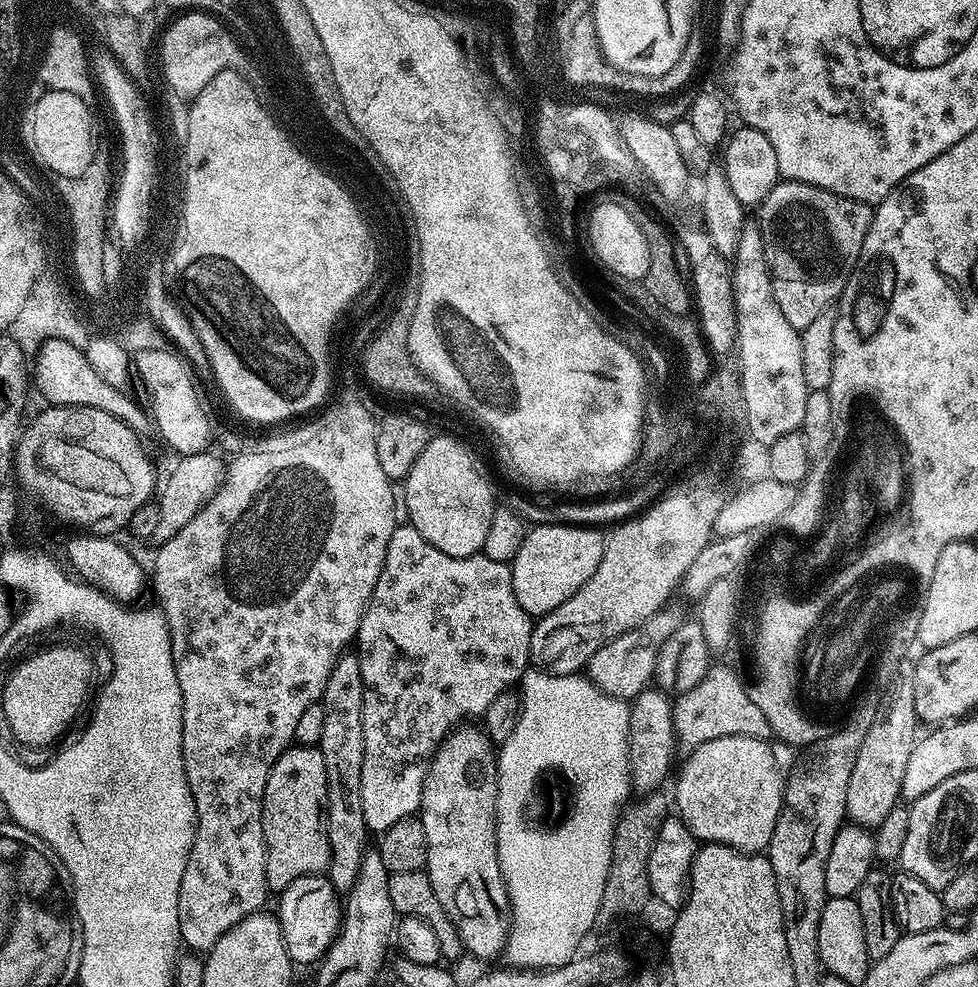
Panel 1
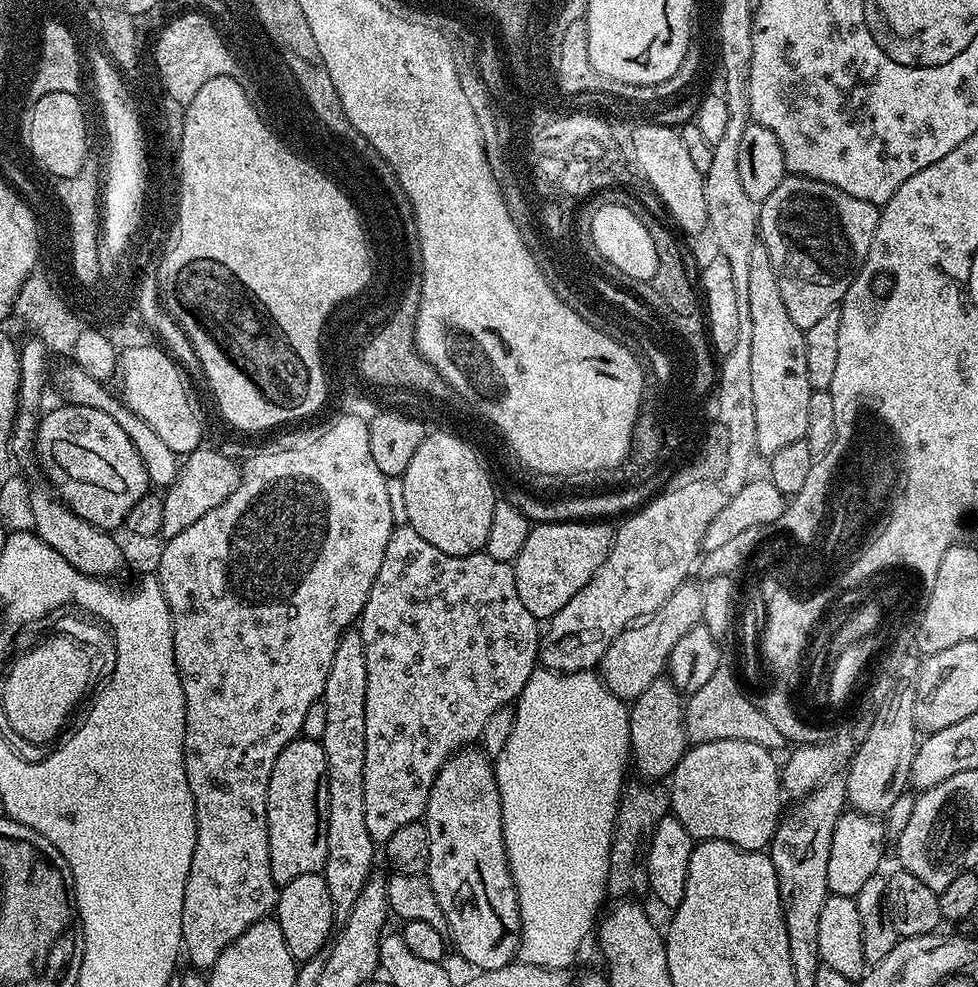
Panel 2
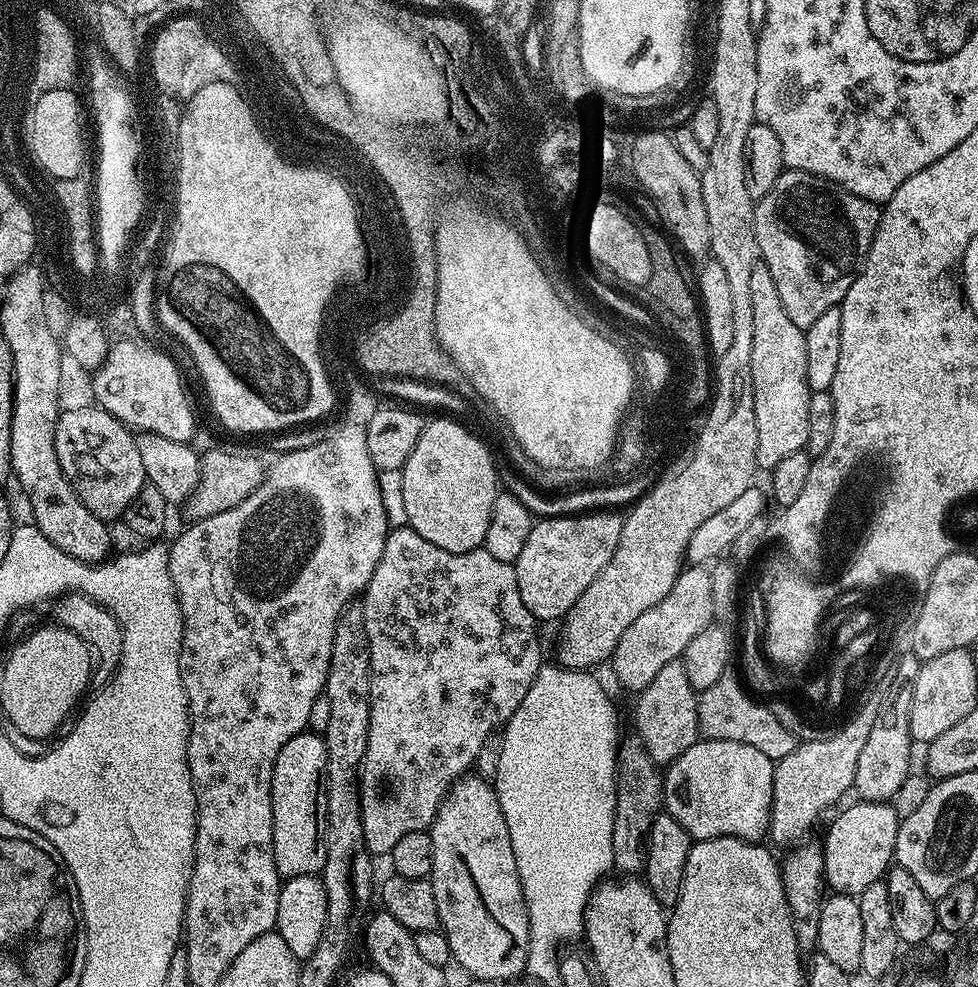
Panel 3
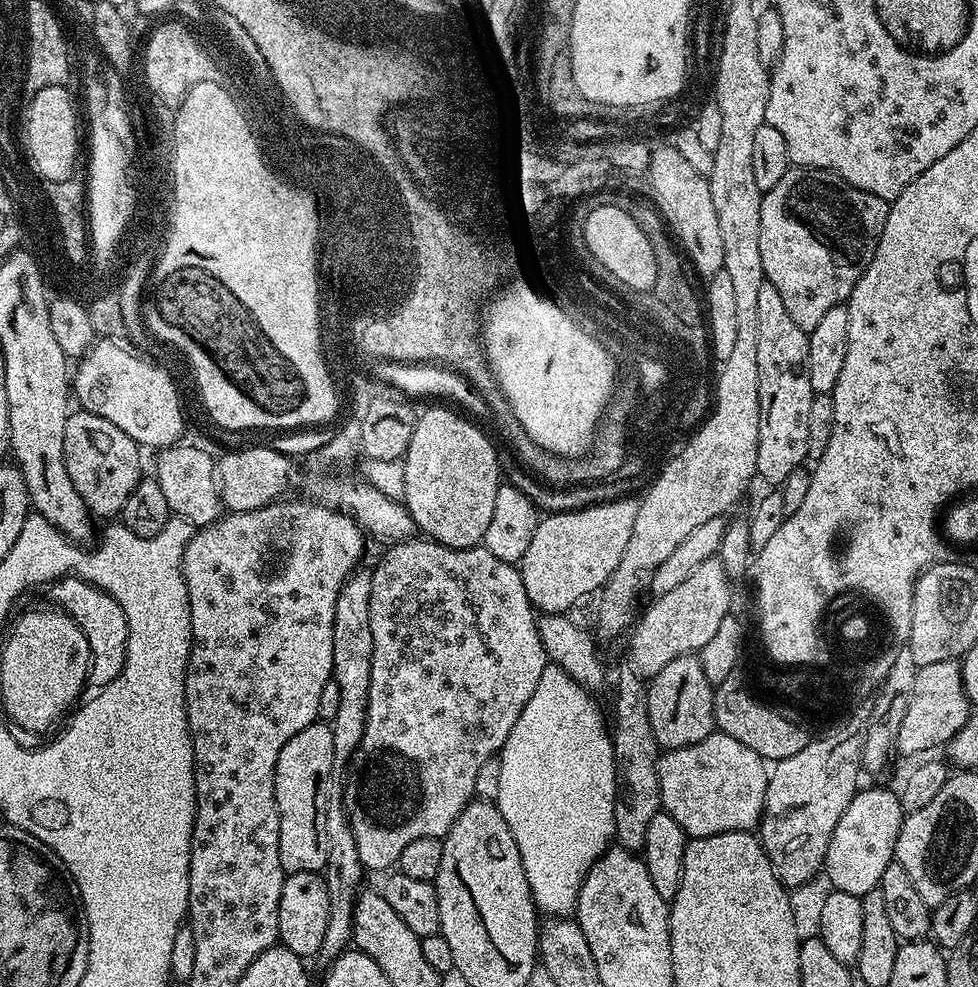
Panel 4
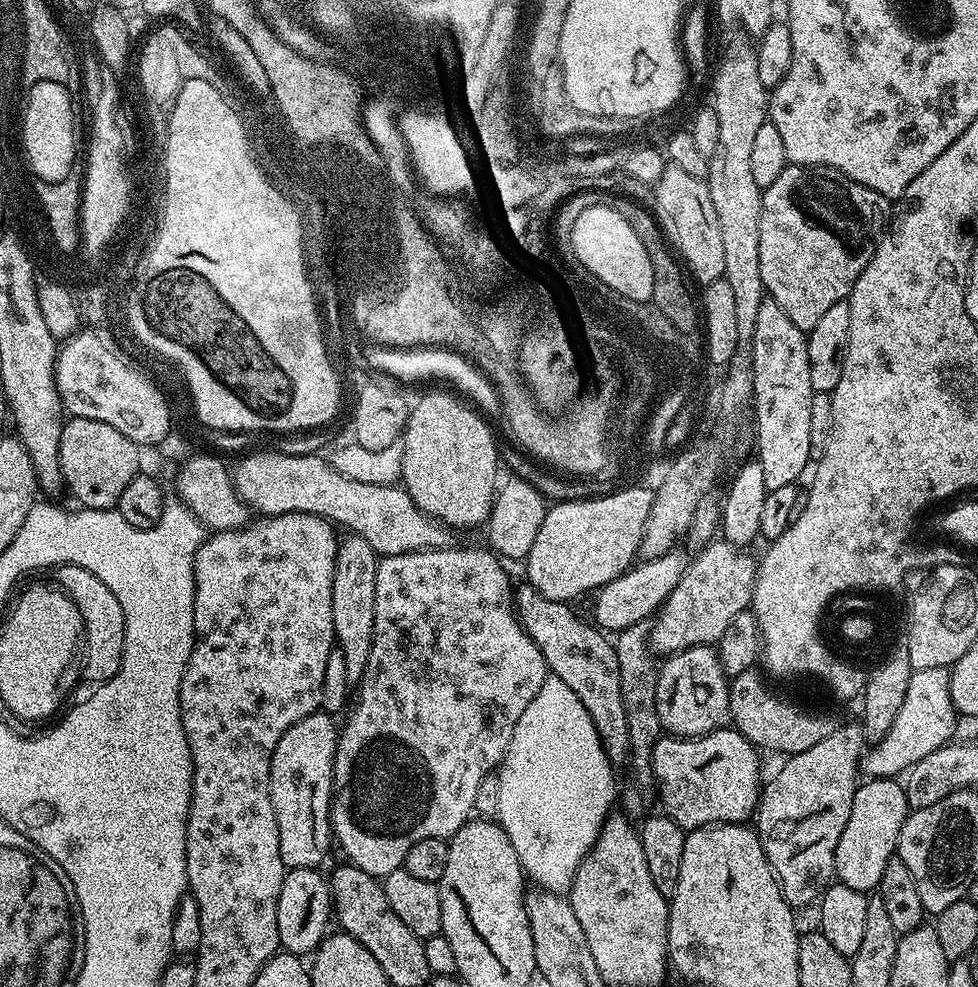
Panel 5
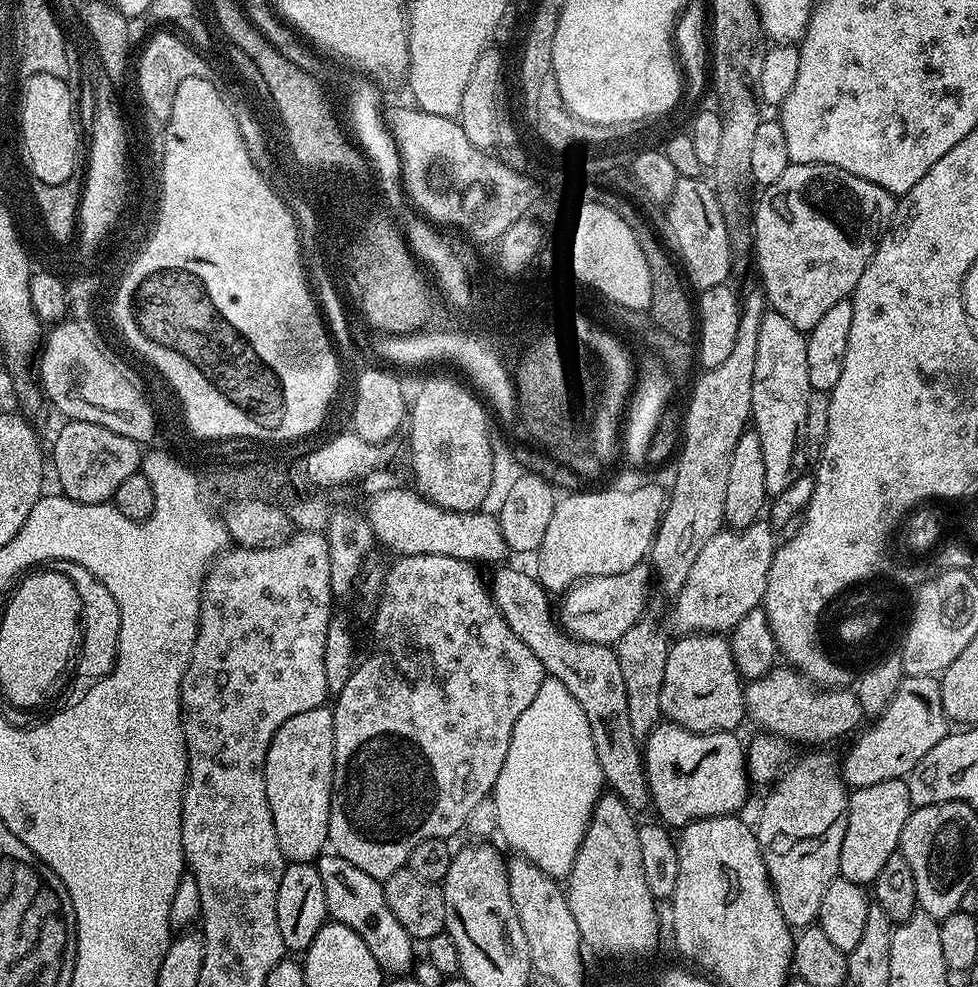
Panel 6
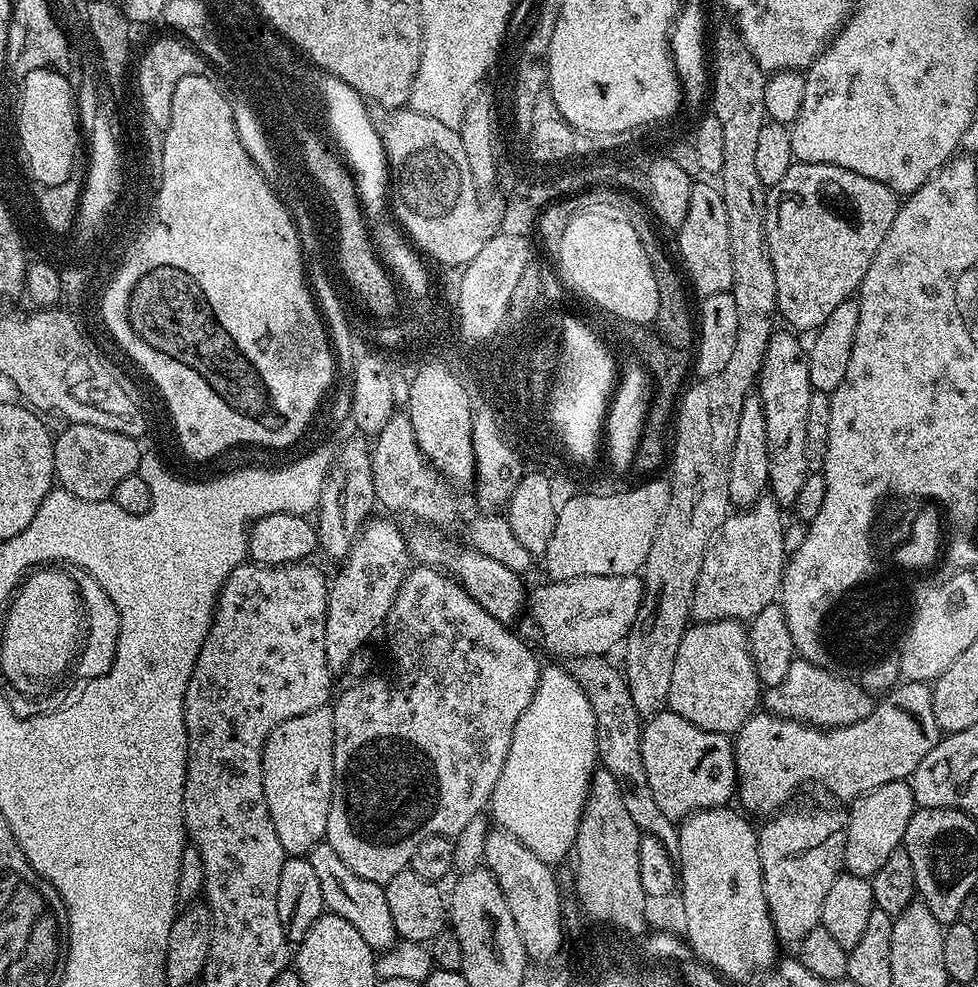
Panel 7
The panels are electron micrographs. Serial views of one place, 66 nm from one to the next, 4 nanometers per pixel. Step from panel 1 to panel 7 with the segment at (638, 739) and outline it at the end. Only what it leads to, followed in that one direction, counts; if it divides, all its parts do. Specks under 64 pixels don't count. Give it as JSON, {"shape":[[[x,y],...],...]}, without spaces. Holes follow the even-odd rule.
{"shape":[[[739,620],[693,623],[684,632],[674,674],[670,674],[668,708],[702,730],[735,734],[762,700],[762,685],[748,646],[749,629]]]}

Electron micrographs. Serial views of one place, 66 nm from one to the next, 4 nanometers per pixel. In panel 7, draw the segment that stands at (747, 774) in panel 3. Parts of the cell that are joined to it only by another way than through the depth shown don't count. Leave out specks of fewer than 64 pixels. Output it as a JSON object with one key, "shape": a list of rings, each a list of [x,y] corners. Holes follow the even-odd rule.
{"shape":[[[665,710],[647,717],[641,727],[642,766],[650,778],[654,802],[673,822],[683,821],[707,808],[723,808],[737,795],[736,753],[725,733],[702,730],[676,712]]]}

